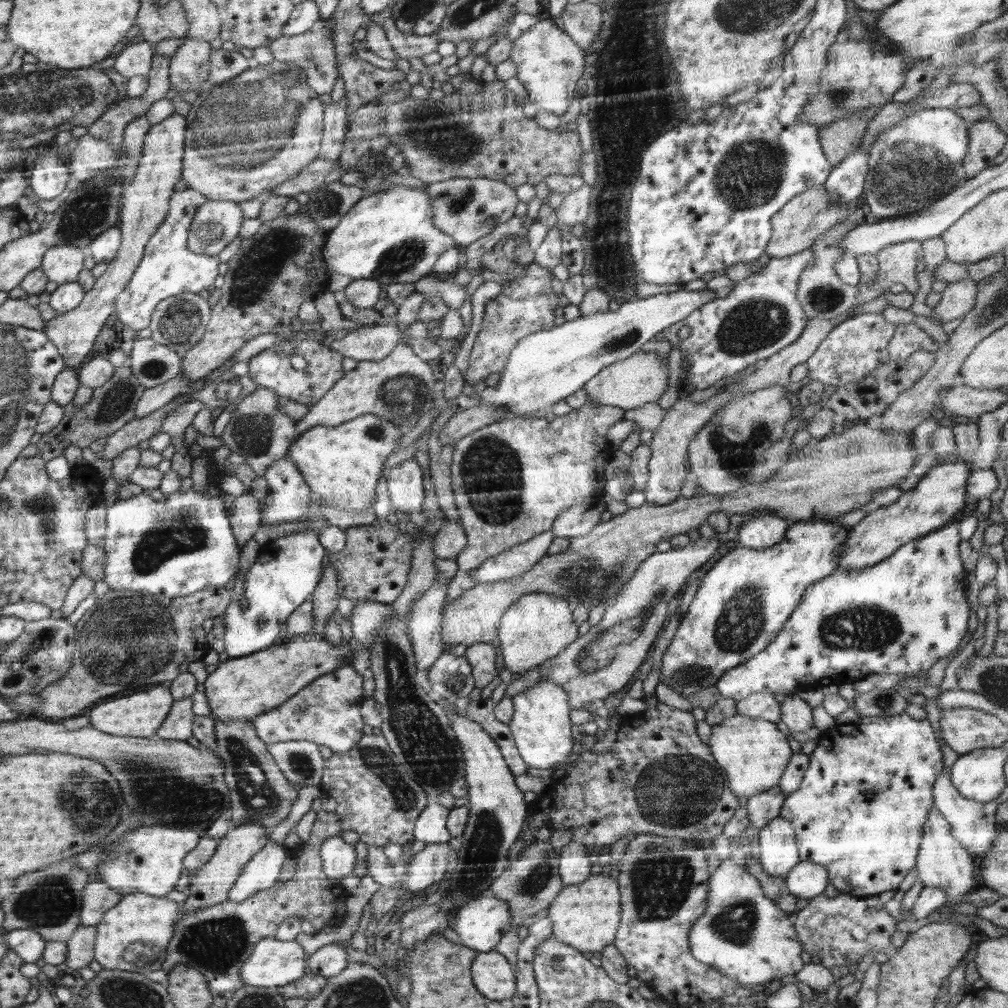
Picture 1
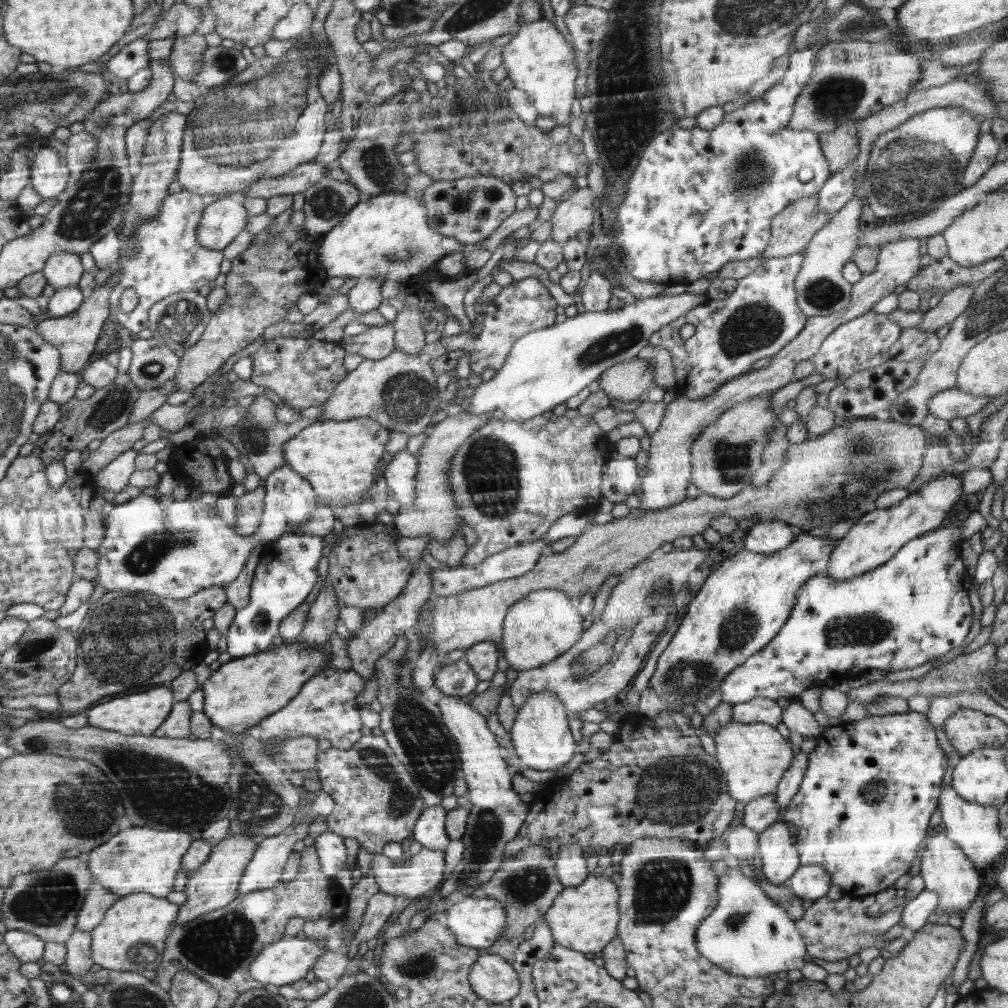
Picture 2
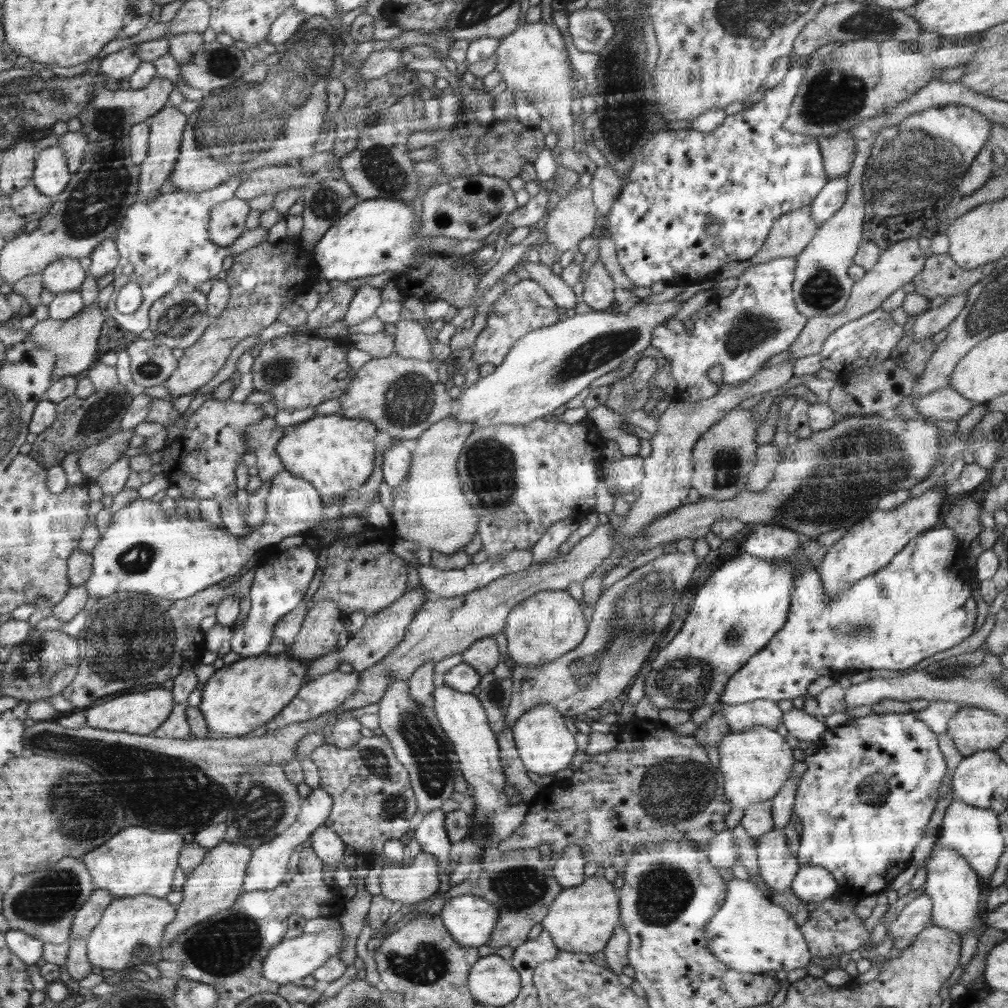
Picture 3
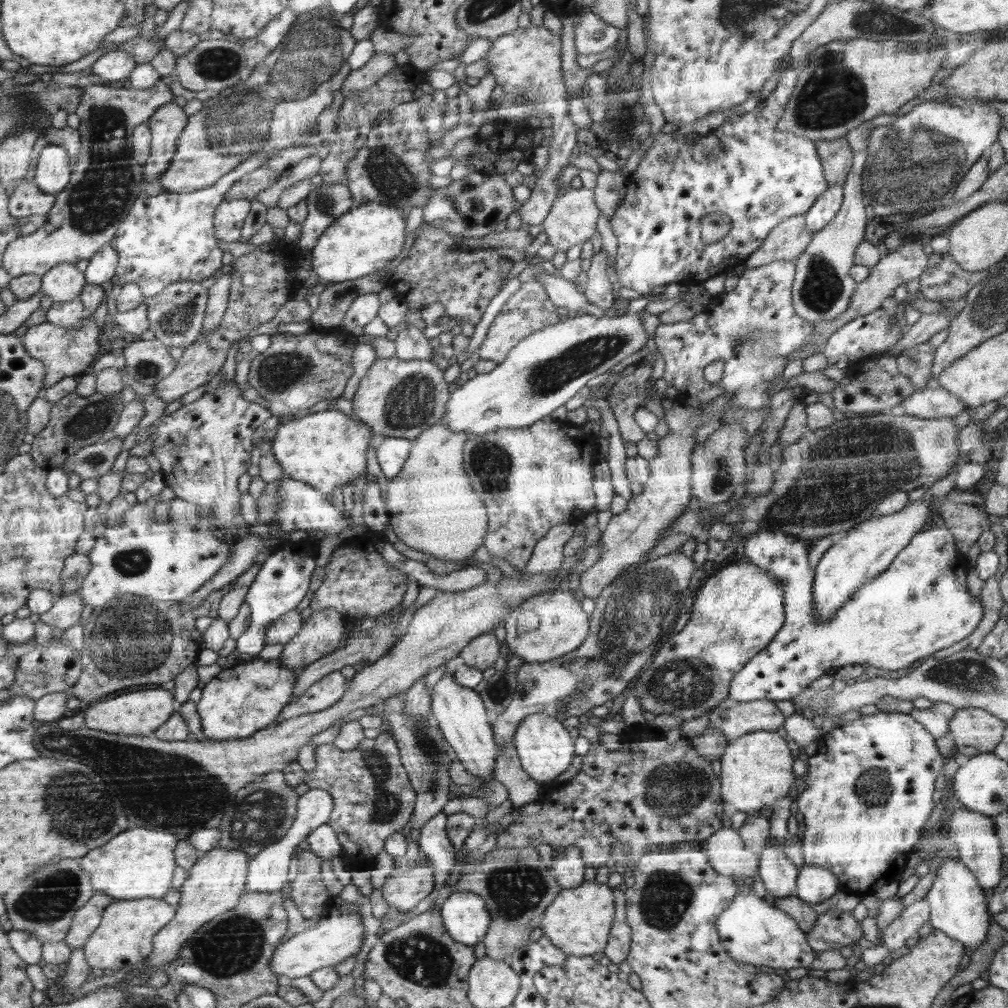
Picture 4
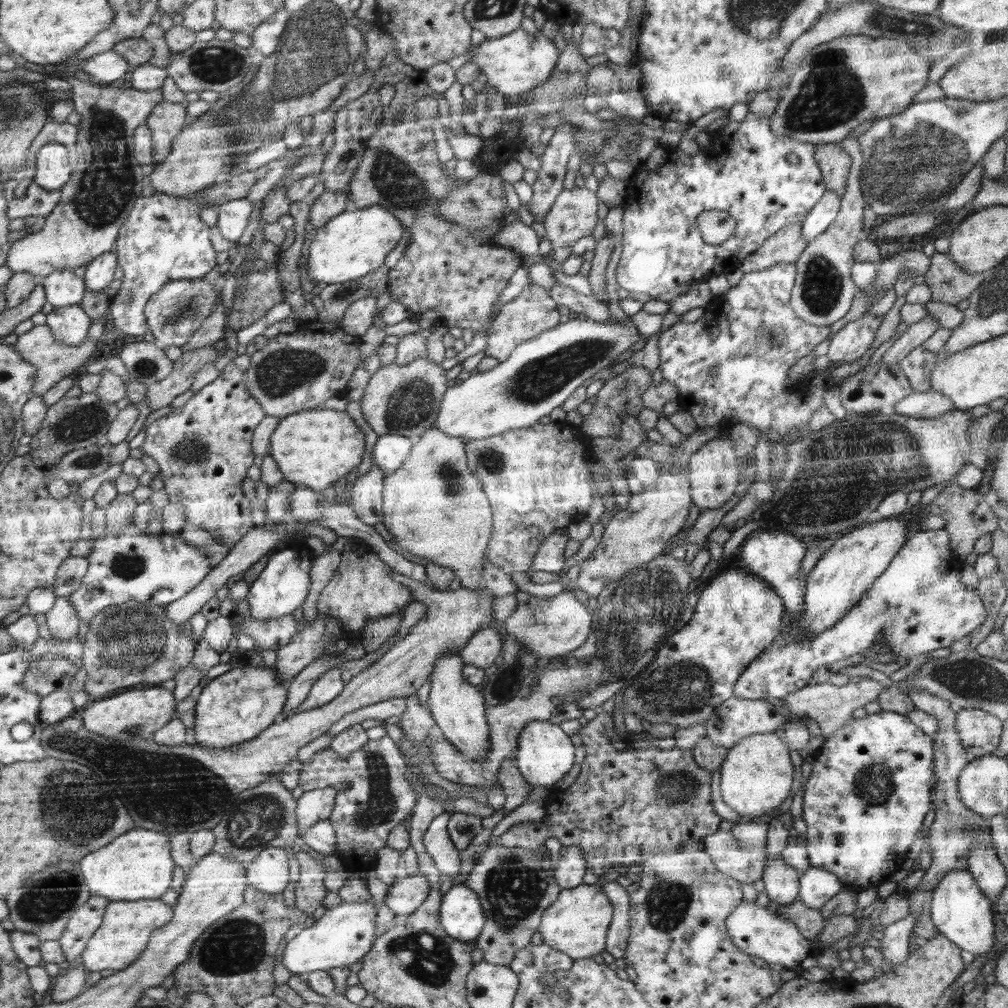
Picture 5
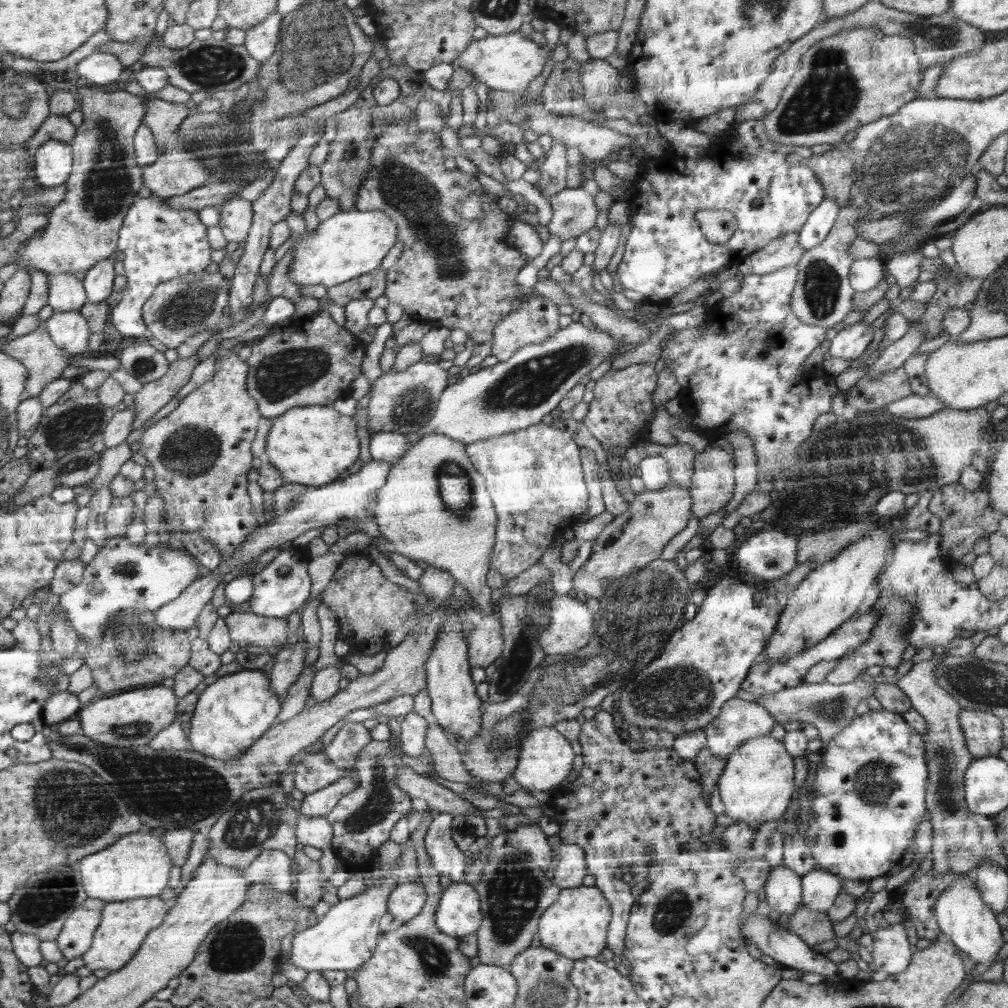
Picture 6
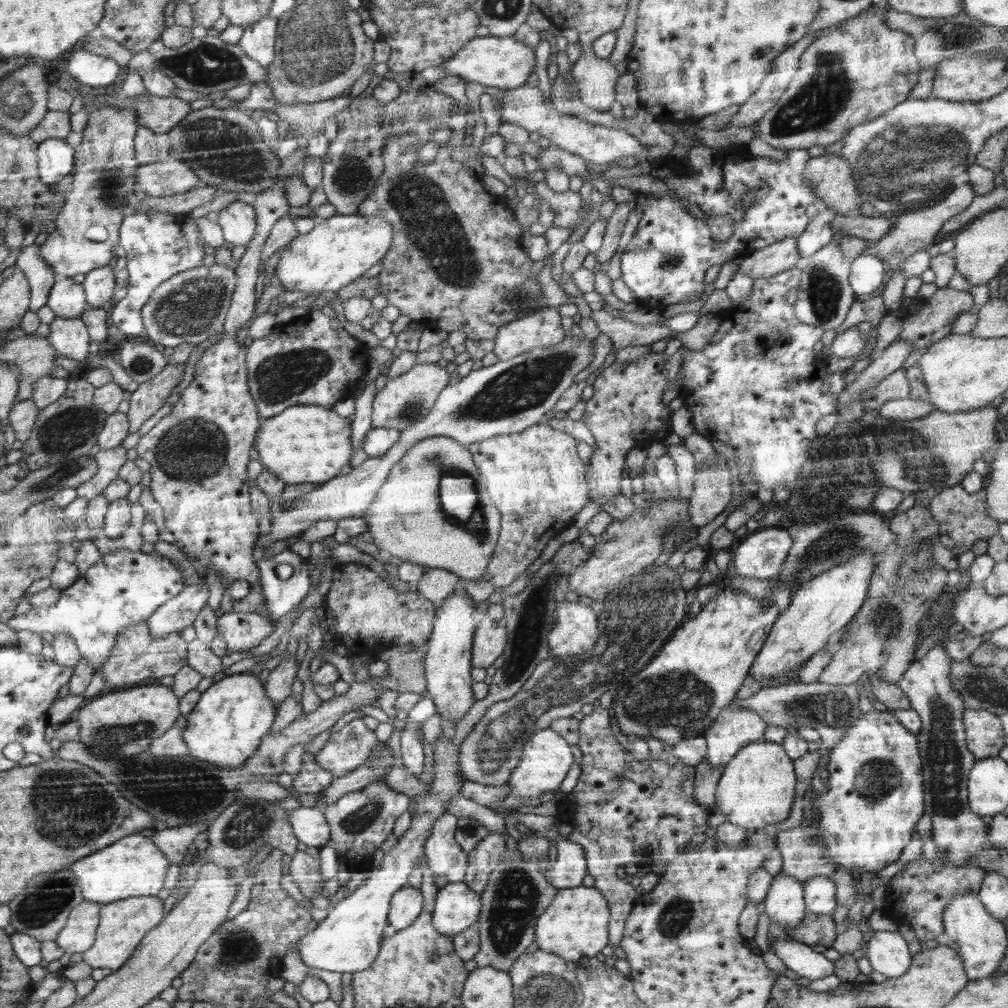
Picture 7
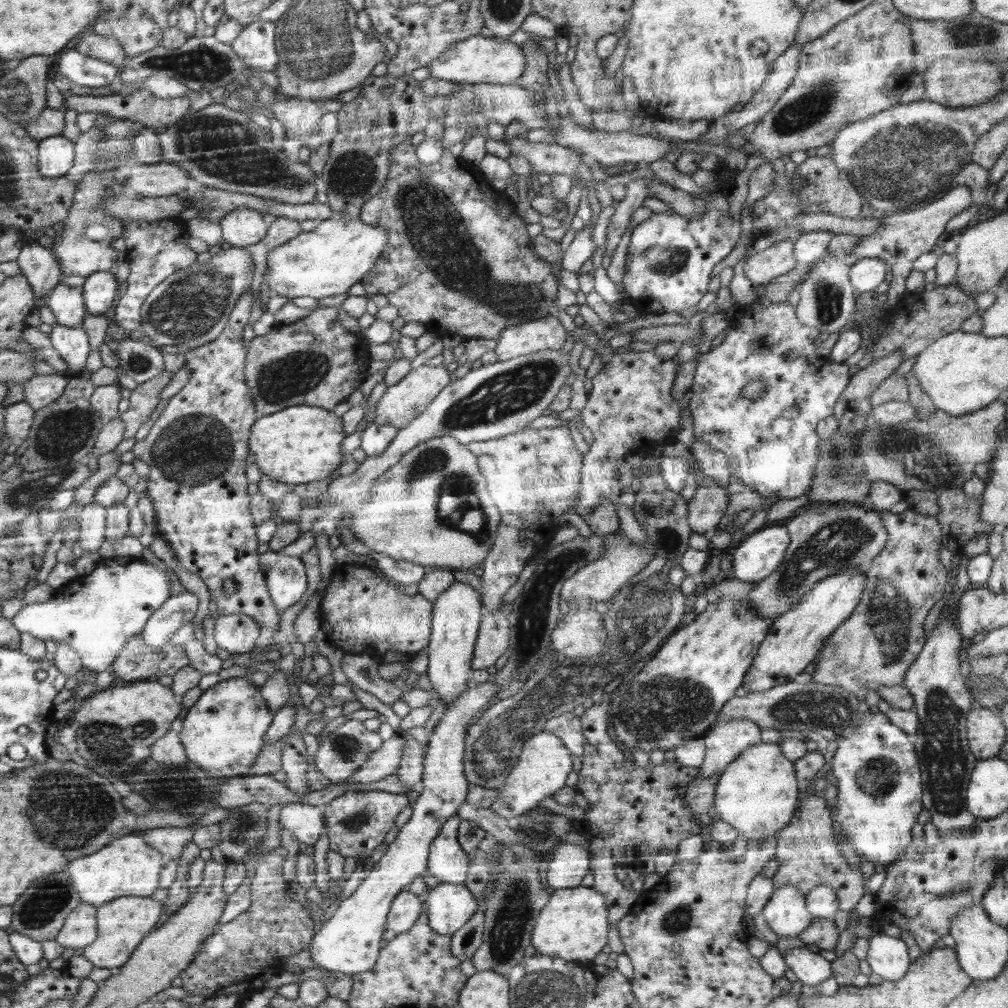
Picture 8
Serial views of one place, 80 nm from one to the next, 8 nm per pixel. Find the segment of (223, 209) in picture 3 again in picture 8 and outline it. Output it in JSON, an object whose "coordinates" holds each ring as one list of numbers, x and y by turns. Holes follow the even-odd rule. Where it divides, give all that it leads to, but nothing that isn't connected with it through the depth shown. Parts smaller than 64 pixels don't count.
{"coordinates":[[238,208,219,224,226,246,250,247,266,236,274,216,258,213,256,209]]}

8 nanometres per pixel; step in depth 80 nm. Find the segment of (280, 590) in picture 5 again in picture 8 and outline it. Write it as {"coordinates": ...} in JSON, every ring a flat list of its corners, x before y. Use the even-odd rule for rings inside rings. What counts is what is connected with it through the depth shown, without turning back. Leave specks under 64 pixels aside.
{"coordinates":[[271,550,259,555,262,567,266,572,268,589,272,599,280,611,285,611,288,606,296,604,306,592,306,571,300,557,274,553]]}

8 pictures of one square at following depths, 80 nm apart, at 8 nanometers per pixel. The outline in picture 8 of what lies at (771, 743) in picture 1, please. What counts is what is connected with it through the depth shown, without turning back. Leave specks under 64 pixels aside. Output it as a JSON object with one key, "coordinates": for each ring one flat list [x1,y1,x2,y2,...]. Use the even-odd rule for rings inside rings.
{"coordinates":[[761,742,738,756,719,776,715,786,718,818,730,824,738,836,764,839,776,836,792,822,798,798,798,783,792,761,787,760,776,743]]}

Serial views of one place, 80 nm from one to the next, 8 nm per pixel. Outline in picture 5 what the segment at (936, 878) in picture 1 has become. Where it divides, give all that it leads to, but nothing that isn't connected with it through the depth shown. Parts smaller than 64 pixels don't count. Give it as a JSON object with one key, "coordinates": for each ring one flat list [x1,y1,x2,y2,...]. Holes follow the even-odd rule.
{"coordinates":[[966,869,947,872,935,886,929,902,930,916,935,927,948,940,974,955,987,953,995,944,993,905]]}

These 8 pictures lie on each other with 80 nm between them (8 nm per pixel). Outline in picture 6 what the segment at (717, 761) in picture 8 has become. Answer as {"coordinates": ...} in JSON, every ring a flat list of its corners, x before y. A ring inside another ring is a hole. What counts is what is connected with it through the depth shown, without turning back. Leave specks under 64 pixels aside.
{"coordinates":[[734,697,725,704,721,713,713,720,713,723,703,729,703,732,707,738,707,748,712,752,712,756,727,759,750,739,769,735,776,724,778,723,764,706,756,704,756,701,746,702,746,700]]}

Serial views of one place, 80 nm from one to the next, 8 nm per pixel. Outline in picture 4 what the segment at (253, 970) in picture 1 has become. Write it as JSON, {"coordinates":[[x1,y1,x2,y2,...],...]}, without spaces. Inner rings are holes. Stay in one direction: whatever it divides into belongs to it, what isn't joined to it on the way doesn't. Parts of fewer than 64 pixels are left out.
{"coordinates":[[344,904,342,908,334,908,324,916,313,928,307,928,304,932,294,935,293,938,282,942,272,956,272,964,269,968,274,974,280,974,288,982,292,978,312,975,315,970,322,967,336,966,348,958,356,957,360,952,360,946,364,942,364,928,358,914,352,911,360,911,357,906]]}

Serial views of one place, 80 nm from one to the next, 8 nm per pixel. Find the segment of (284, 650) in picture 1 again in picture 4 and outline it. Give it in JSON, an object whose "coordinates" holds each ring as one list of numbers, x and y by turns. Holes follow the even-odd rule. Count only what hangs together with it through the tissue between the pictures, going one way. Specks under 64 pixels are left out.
{"coordinates":[[259,657,223,668,204,686,202,697,196,703,203,732,201,739,210,742,249,739,269,727,270,722,292,702,296,674,278,660,265,661]]}

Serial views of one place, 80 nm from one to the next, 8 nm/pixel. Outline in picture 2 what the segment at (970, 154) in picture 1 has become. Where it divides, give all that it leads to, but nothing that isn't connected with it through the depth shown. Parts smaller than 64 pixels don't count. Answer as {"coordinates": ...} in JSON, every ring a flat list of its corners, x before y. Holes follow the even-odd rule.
{"coordinates":[[982,131,979,134,974,152,969,158,962,175,963,187,971,187,974,183,977,183,987,170,997,163,995,158,1000,148,999,140,995,139,990,131]]}

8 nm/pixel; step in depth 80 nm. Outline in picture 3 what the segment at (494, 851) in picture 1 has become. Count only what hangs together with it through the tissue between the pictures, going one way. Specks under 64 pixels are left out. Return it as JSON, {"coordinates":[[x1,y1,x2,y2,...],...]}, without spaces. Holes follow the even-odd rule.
{"coordinates":[[444,684,436,688,432,696,434,696,433,710,436,718,448,735,451,746,454,746,455,753,458,754,459,772,469,784,467,793,475,800,474,813,468,820,467,836,473,838,480,854,484,854,498,847,503,840,510,838,512,833,517,831,525,820,524,816,527,816,530,804,521,802,518,806,510,806,508,796,504,794,506,775,500,766,496,736,488,726,481,701,470,693,458,692]]}

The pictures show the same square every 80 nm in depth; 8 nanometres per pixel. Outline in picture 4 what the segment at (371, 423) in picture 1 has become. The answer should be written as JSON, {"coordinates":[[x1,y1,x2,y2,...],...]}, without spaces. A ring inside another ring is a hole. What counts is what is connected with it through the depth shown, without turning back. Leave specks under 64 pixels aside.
{"coordinates":[[327,409,297,415,281,423,274,434,273,453,285,476,312,486,324,497,342,489,346,482,352,483,360,474,366,474,366,450,372,432,366,423,356,422,356,418,342,411]]}

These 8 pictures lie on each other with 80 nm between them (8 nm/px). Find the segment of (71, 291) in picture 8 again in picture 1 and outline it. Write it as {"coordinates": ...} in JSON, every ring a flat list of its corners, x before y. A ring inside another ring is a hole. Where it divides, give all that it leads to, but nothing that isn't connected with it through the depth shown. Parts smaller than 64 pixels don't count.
{"coordinates":[[58,244,50,249,42,260,41,268,49,281,58,285,76,282,84,269,86,248,70,244]]}

